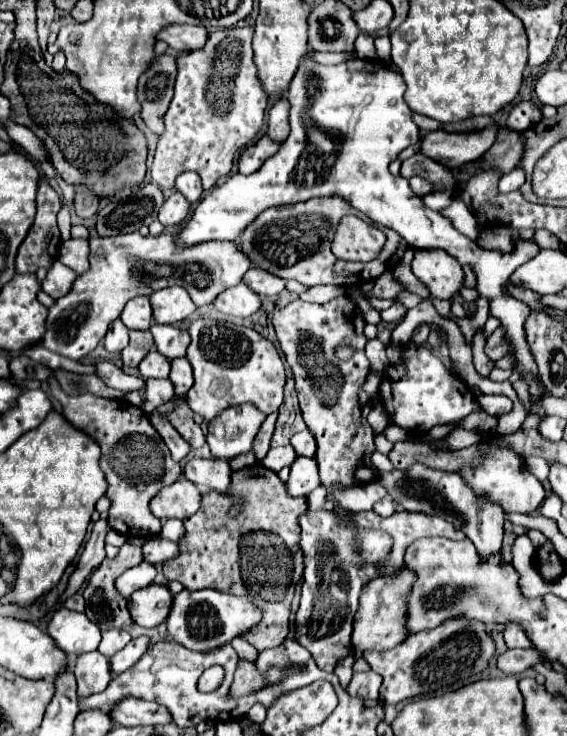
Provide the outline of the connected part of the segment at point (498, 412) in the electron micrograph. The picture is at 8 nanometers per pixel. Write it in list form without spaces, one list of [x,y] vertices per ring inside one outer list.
[[[478,396],[478,404],[482,406],[484,412],[492,414],[492,416],[502,416],[506,412],[512,410],[512,400],[506,396]]]

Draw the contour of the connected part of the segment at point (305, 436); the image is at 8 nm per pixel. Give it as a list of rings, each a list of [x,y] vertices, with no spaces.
[[[302,430],[302,432],[294,434],[290,442],[296,448],[296,452],[302,456],[314,456],[314,452],[316,452],[316,440],[310,430]]]

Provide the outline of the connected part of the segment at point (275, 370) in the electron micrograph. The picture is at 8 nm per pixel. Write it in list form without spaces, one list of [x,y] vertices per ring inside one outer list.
[[[210,318],[194,320],[188,332],[192,342],[186,358],[194,368],[194,386],[186,396],[194,414],[210,422],[222,410],[244,402],[254,404],[264,414],[278,412],[284,402],[286,370],[278,348],[270,340],[252,328]]]

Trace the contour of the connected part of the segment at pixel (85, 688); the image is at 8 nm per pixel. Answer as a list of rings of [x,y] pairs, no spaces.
[[[88,652],[76,658],[74,676],[78,682],[78,696],[86,698],[92,696],[108,686],[114,678],[110,670],[110,660],[100,652]]]

